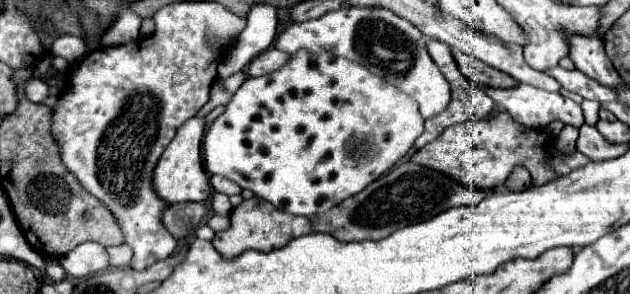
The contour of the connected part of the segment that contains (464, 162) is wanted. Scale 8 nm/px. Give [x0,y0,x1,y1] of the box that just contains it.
[412,111,556,189]

